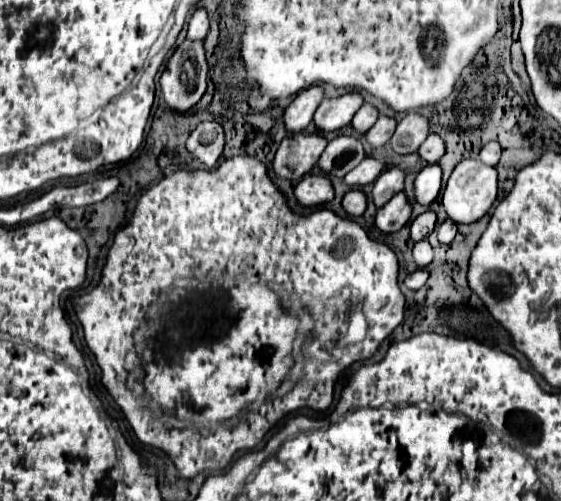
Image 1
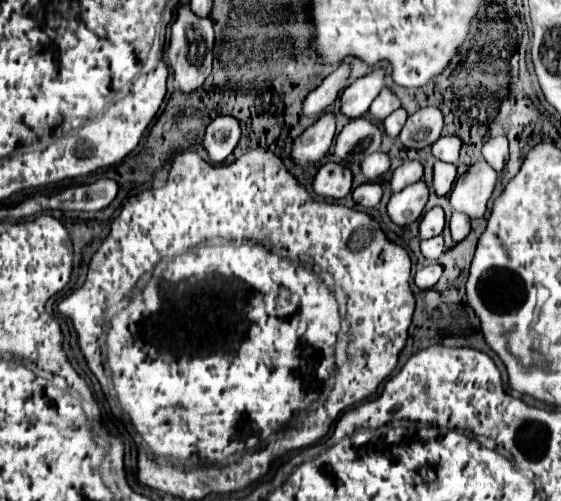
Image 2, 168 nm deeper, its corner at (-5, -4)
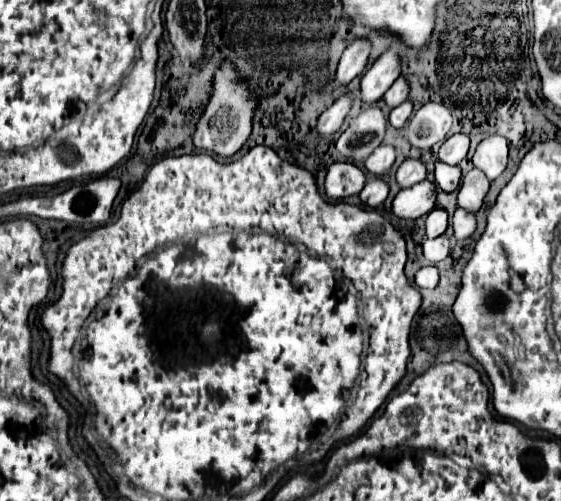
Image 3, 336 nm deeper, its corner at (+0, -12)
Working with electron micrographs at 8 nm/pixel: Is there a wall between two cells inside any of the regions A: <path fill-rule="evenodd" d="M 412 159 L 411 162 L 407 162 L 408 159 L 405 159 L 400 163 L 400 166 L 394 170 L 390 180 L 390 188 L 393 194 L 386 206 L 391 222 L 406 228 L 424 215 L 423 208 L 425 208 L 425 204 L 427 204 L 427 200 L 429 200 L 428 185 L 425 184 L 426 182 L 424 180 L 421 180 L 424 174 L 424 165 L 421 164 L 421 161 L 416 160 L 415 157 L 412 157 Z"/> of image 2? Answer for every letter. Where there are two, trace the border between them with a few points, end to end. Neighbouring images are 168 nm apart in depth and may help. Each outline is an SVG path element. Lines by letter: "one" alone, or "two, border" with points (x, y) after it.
A: two, border (420, 180), (414, 181), (393, 193)

